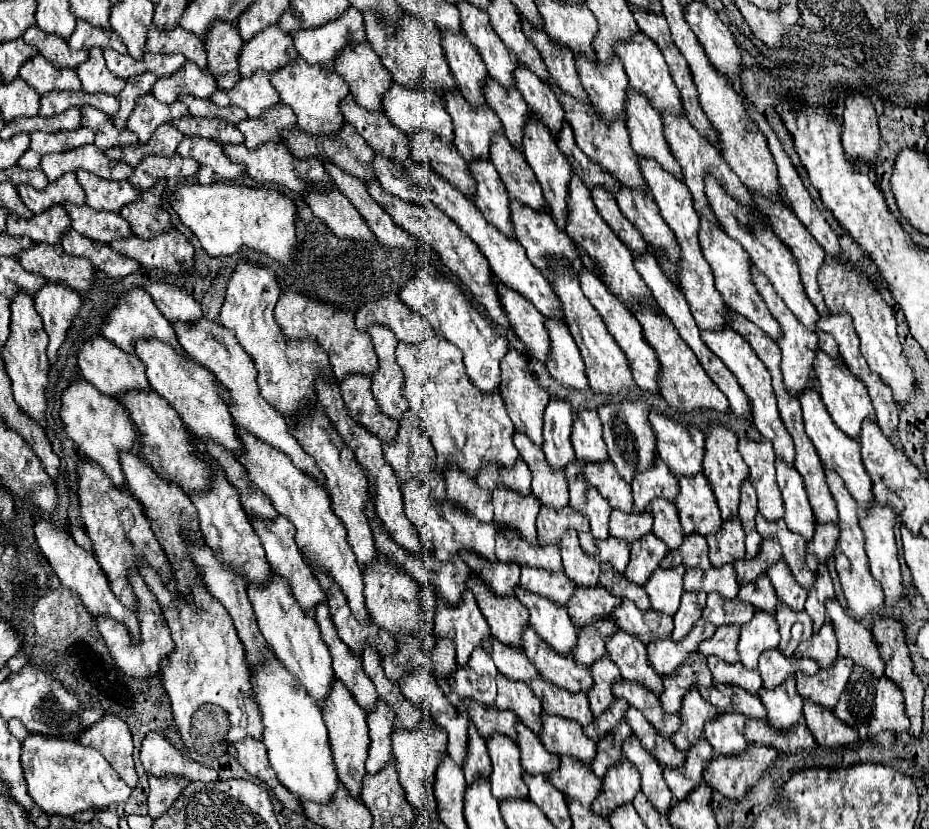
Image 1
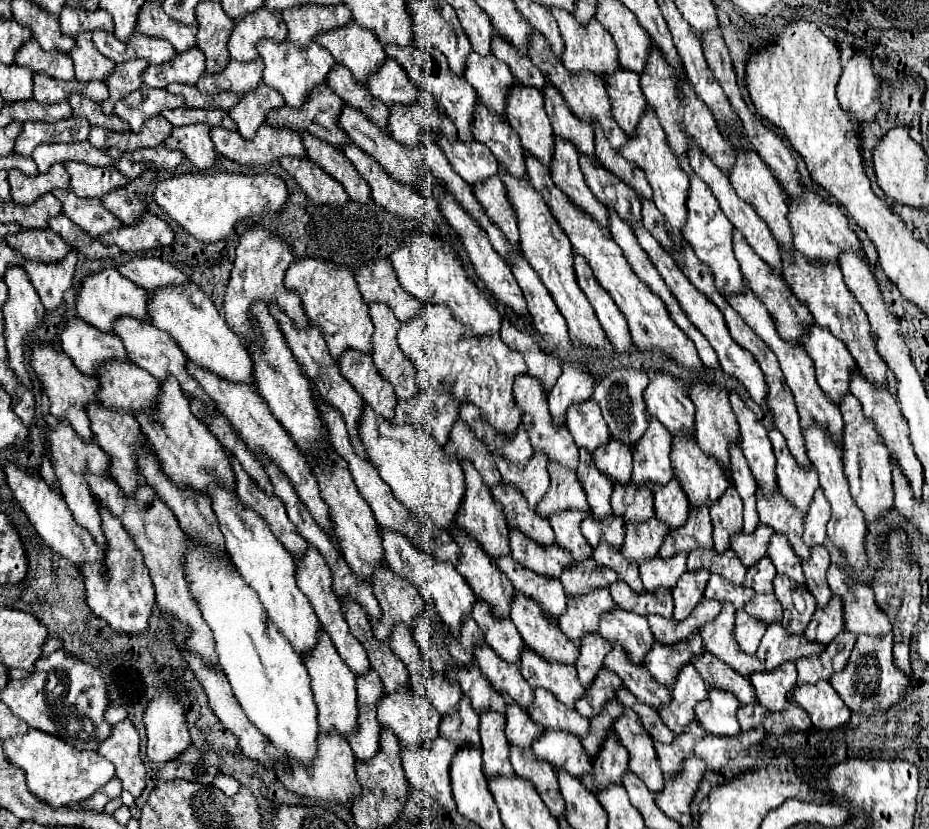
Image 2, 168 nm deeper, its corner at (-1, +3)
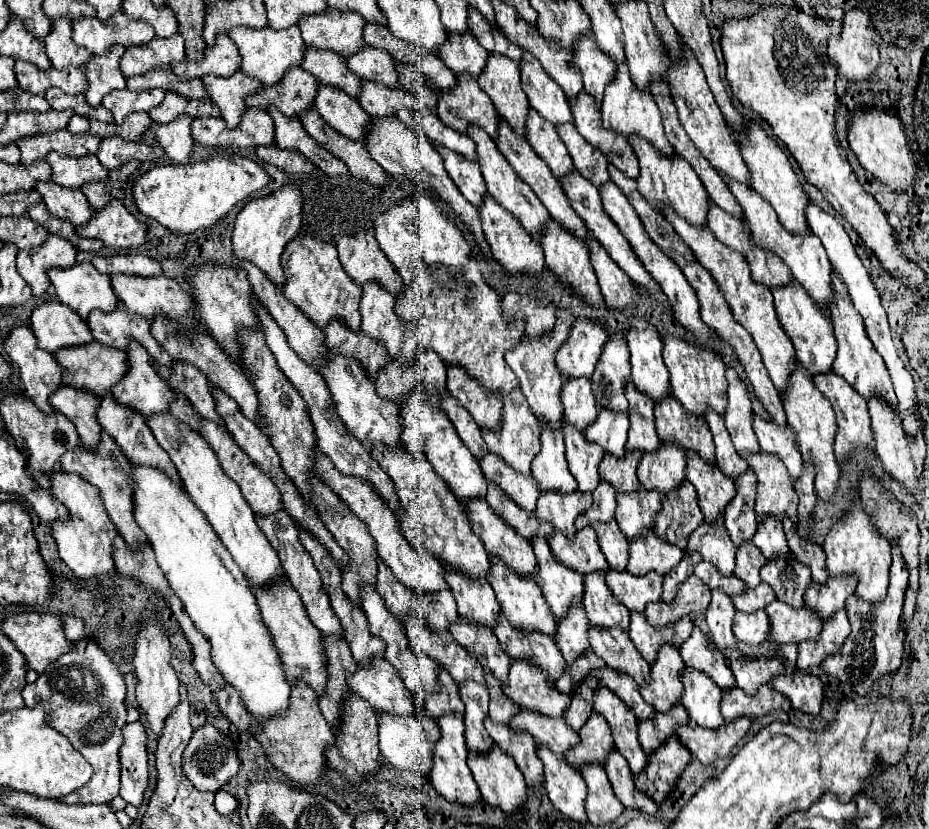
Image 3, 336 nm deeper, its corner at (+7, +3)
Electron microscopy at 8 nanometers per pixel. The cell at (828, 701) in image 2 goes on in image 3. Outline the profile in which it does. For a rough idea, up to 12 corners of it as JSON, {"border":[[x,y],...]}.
{"border":[[782,673],[770,685],[794,709],[818,717],[824,689],[810,673]]}

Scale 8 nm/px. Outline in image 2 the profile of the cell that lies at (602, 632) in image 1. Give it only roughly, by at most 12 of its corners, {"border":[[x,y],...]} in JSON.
{"border":[[608,589],[568,601],[562,633],[580,643],[616,607]]}

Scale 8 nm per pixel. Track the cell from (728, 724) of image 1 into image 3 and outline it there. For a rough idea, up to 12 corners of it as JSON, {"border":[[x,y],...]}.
{"border":[[692,667],[680,673],[690,721],[708,729],[724,723],[720,687]]}

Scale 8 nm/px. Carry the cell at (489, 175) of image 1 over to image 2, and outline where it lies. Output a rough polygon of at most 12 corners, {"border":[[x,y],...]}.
{"border":[[440,141],[454,171],[478,185],[498,175],[484,143]]}

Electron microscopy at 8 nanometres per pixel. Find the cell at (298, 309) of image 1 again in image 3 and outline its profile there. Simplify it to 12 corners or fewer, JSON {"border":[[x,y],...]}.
{"border":[[294,237],[284,297],[320,329],[360,329],[362,287],[332,243]]}

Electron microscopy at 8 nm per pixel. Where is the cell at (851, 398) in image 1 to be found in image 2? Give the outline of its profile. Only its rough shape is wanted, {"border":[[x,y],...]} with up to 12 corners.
{"border":[[814,325],[802,347],[818,385],[840,405],[858,375],[838,337]]}

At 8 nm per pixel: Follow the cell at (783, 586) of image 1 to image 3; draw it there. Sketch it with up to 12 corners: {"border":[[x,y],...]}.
{"border":[[758,521],[752,541],[766,559],[790,553],[782,521]]}

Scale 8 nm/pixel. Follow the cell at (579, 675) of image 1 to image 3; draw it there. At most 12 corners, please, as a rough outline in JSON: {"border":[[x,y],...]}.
{"border":[[490,557],[492,585],[506,619],[520,631],[554,637],[542,589]]}

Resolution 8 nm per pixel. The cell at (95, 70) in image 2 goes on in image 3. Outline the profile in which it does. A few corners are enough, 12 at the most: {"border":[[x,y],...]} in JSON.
{"border":[[68,17],[52,21],[44,47],[52,67],[82,67],[88,49],[72,41]]}

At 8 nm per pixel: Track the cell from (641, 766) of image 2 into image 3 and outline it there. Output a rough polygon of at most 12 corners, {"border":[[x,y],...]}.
{"border":[[604,685],[594,711],[610,725],[614,745],[630,771],[646,767],[636,741],[634,713]]}

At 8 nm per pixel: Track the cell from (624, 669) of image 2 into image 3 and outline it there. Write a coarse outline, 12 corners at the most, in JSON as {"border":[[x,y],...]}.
{"border":[[588,629],[590,649],[638,685],[650,665],[622,629]]}

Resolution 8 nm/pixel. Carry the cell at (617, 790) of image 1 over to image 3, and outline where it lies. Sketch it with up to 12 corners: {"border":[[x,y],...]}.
{"border":[[592,711],[578,731],[572,765],[604,763],[614,745],[610,725]]}

